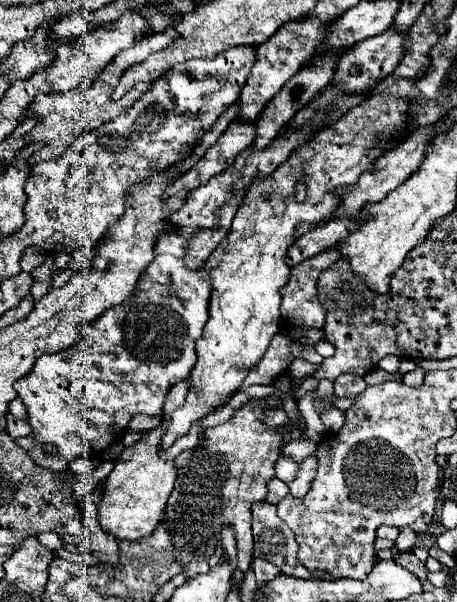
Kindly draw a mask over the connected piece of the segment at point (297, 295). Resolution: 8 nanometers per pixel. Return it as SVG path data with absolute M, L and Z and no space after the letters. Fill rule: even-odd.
M331 247L331 249L325 249L321 253L317 253L315 257L311 259L305 259L301 261L299 265L295 265L291 269L291 279L289 279L289 285L285 285L281 289L281 319L291 325L291 327L301 327L303 325L303 319L307 319L307 325L309 327L323 327L325 325L325 307L323 303L319 301L319 291L317 291L317 281L319 281L319 275L327 269L333 267L333 263L337 263L341 259L341 253L337 247Z

